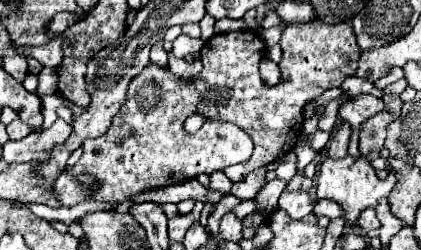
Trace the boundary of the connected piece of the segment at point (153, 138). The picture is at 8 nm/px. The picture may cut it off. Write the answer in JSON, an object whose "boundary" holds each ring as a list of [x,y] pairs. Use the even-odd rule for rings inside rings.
{"boundary":[[[314,22],[290,24],[290,30],[282,32],[282,52],[282,80],[278,86],[268,86],[262,80],[258,66],[266,56],[266,44],[258,32],[250,30],[214,34],[200,52],[202,72],[188,82],[178,80],[168,68],[150,62],[142,74],[132,78],[126,102],[112,118],[106,134],[84,140],[78,164],[60,172],[54,182],[58,202],[68,208],[84,200],[120,204],[146,188],[180,184],[198,174],[210,176],[226,166],[224,174],[232,182],[238,182],[248,172],[284,156],[300,140],[306,102],[328,88],[342,86],[344,78],[356,72],[356,54],[360,48],[350,24]],[[192,114],[208,120],[198,132],[186,134],[184,121]],[[80,176],[92,176],[96,186],[88,188],[78,180]]]}

